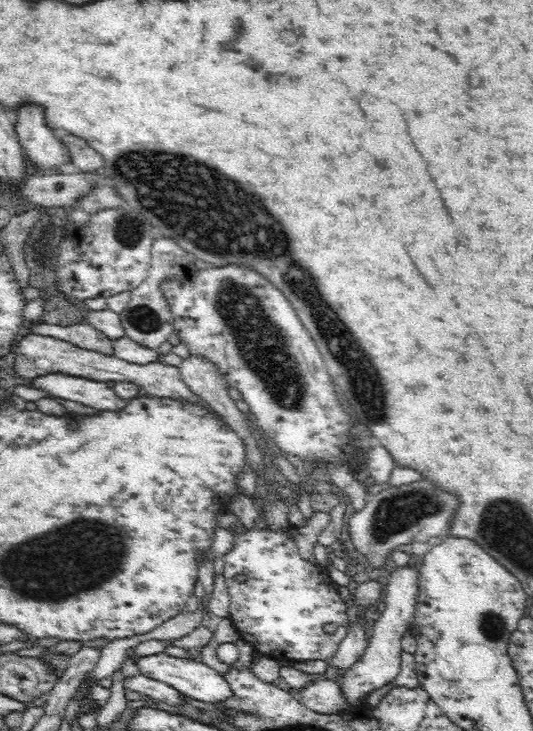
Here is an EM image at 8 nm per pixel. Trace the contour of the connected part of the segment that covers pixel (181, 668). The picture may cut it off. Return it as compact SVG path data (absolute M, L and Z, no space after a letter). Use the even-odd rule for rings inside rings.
M158 653L157 655L139 657L138 660L134 660L134 664L144 676L165 682L182 694L196 700L202 700L202 702L223 703L233 693L226 675L218 673L218 671L210 668L200 660L195 661L193 659L174 657L166 653Z

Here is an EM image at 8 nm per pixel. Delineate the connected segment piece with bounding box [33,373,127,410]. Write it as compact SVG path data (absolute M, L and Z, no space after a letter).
M50 374L34 379L34 388L56 397L98 410L122 410L127 402L120 399L109 384L66 374Z

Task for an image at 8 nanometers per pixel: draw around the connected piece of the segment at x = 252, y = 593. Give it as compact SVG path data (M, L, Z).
M272 500L268 504L262 506L264 510L264 518L266 518L266 526L264 530L258 530L258 528L252 528L248 534L242 534L242 536L236 536L236 546L234 550L224 558L226 566L224 566L224 579L226 579L226 585L228 585L228 593L230 593L230 620L233 625L238 629L241 639L246 643L249 643L259 653L267 656L271 656L276 660L328 660L331 659L342 640L345 640L348 632L348 617L347 617L347 604L344 599L340 597L338 593L338 584L332 581L329 573L324 568L318 568L315 564L304 560L302 555L298 552L298 545L291 539L291 536L287 533L288 529L292 529L288 522L289 508L287 504L282 504L280 500Z

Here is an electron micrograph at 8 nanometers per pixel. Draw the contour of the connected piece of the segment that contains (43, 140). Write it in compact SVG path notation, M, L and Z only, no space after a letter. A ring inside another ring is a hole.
M41 106L20 108L16 116L18 122L14 132L18 135L18 144L24 150L24 156L28 156L30 164L38 166L40 170L50 170L64 164L70 167L72 159L69 150L47 124Z

